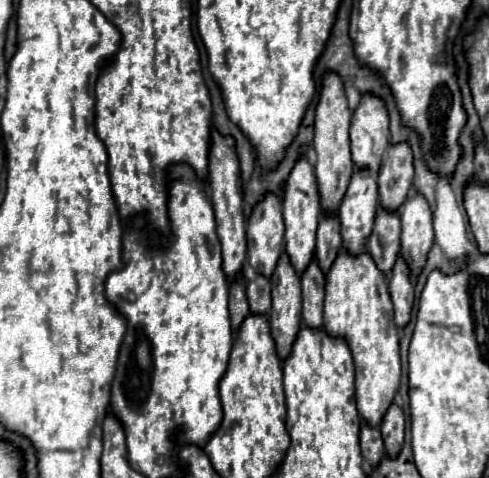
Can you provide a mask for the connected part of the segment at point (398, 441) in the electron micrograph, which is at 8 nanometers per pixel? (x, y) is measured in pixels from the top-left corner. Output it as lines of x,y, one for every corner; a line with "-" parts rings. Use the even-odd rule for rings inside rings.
392,402
390,408
386,410
382,424
380,424
380,432
384,438
386,454
394,458
400,452
402,442
404,442
404,412
396,402

